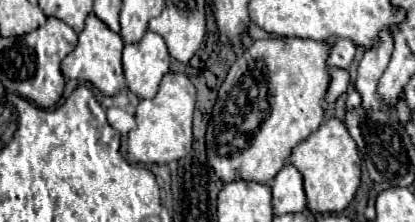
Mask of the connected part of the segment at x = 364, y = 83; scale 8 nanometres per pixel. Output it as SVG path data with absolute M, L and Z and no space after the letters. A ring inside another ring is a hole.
M389 30L379 32L379 40L373 48L369 48L357 68L355 88L361 92L365 108L383 108L379 104L379 92L375 92L375 84L379 84L379 76L383 76L393 52L393 36Z

